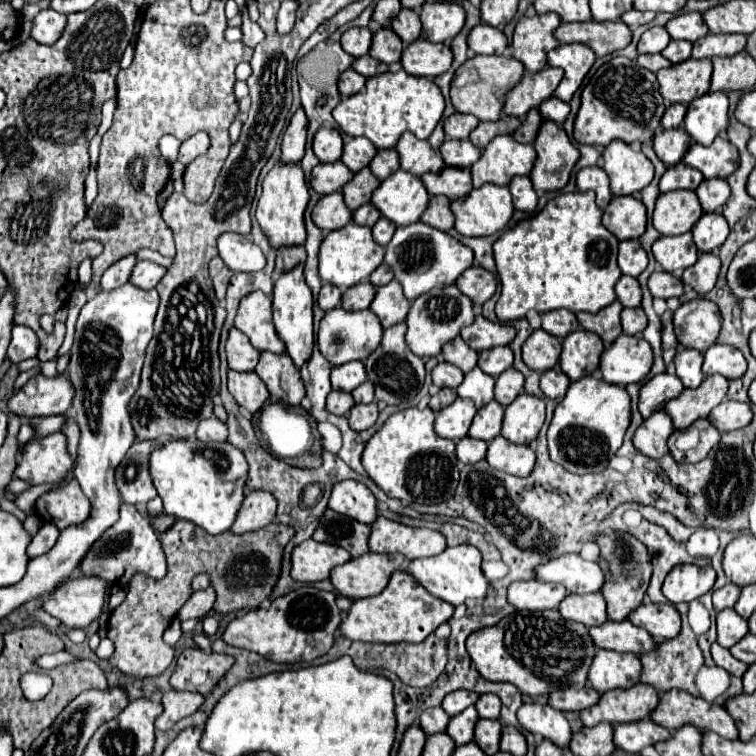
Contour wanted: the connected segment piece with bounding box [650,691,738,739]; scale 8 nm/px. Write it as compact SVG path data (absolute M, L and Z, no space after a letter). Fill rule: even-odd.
M666 691L660 695L660 703L656 705L656 711L652 711L650 719L670 731L682 727L684 723L692 723L700 729L724 735L726 739L738 739L736 723L722 705L708 703L706 699L684 691Z

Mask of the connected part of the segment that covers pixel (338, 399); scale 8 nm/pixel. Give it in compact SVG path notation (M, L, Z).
M330 391L328 399L326 399L326 411L334 413L334 415L348 415L352 405L354 405L352 395L344 393L344 391Z

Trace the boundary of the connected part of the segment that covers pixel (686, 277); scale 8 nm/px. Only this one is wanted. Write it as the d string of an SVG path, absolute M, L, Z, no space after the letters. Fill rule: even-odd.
M700 253L700 259L692 267L684 269L682 281L688 283L696 293L704 295L714 287L718 271L720 271L718 255L716 253Z

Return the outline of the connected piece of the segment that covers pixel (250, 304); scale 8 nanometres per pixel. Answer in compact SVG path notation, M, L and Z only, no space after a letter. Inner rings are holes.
M254 291L240 301L234 327L248 335L258 351L284 351L284 343L278 339L272 325L272 299L262 291Z

